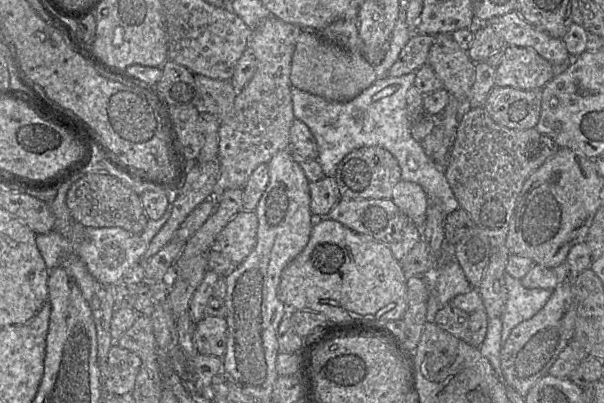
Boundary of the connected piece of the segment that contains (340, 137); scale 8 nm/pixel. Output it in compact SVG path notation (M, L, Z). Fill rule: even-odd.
M412 72L400 77L384 77L377 79L368 89L356 98L347 102L333 102L323 97L302 91L292 86L292 106L296 119L303 121L311 130L318 145L317 161L321 165L326 177L335 177L340 162L352 151L370 146L378 146L388 150L398 161L401 168L401 176L404 181L419 184L429 197L431 205L439 207L447 216L460 208L448 179L444 167L437 165L424 151L421 144L414 139L411 133L412 121L408 115L407 92L414 87L416 74Z

